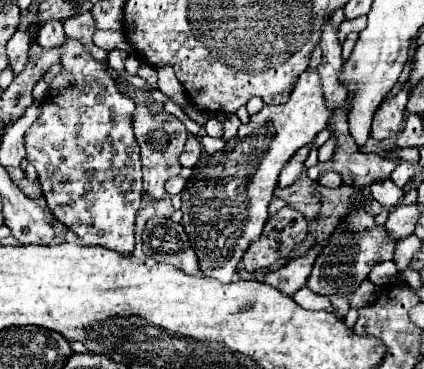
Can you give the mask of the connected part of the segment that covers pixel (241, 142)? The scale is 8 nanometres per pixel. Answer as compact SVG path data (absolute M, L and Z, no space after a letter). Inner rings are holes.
M305 71L285 105L275 105L271 109L265 105L247 125L239 127L237 137L227 141L223 151L199 159L199 165L193 167L181 193L181 223L205 277L221 283L233 281L243 253L263 233L263 225L269 217L267 207L273 199L279 171L299 147L311 143L315 135L327 127L329 117L331 111L325 107L317 71Z

